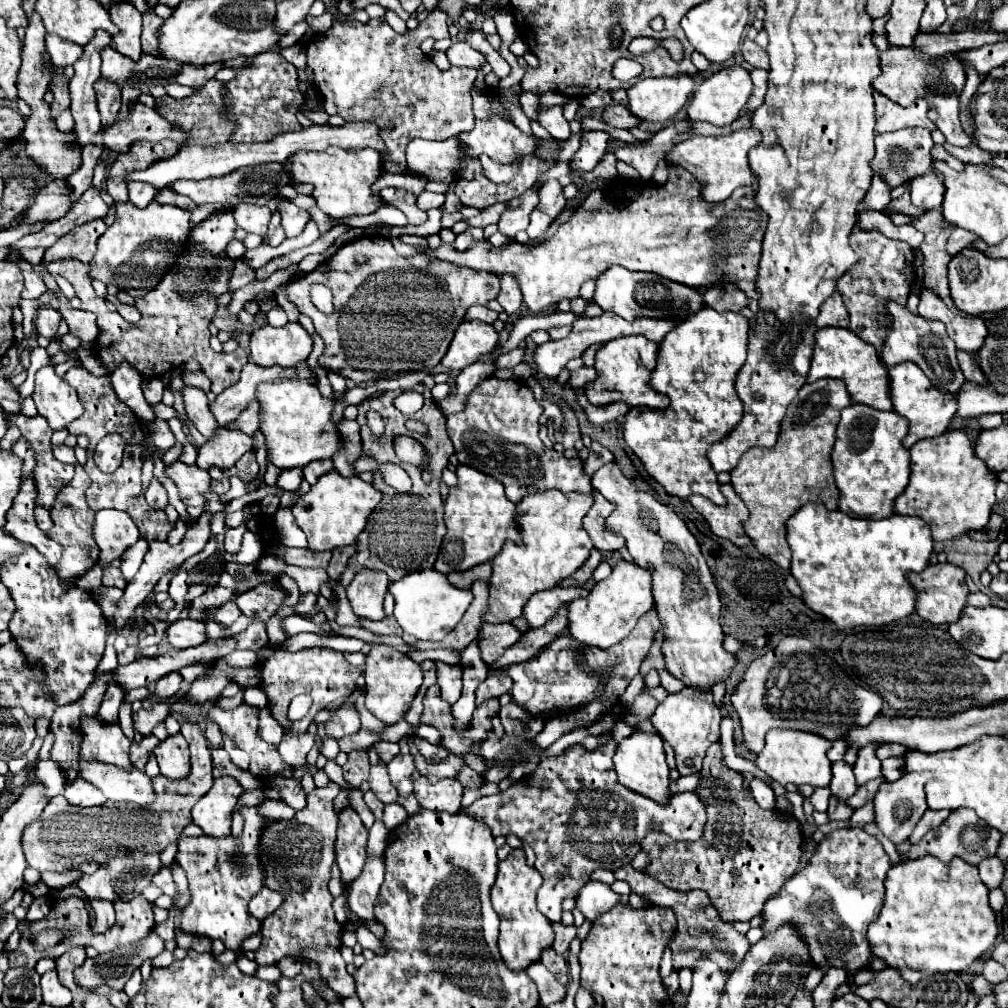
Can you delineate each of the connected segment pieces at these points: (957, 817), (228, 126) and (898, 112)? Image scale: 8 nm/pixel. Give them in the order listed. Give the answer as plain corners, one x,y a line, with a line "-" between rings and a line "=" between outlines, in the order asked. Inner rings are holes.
955,809
951,811
951,815
945,819
943,825
939,825
937,829
929,831
927,835
923,835
923,839
919,843
899,843
897,853
903,859
919,859
923,855
933,855
943,863
949,863
953,857
963,859
965,863
971,865
979,865
983,859
993,857
997,853
997,847
1001,843
1001,833
995,831
991,825
983,823
983,819
979,819
975,815
975,811
971,809
=
211,79
201,91
193,93
185,99
173,99
169,95
155,99
155,109
171,123
177,123
189,131
189,145
215,145
225,143
231,137
231,131
235,131
235,123
223,115
223,95
225,95
225,83
=
875,93
875,131
885,133
885,131
897,131
905,127
925,127
929,131
935,131
937,127
929,121
927,117
927,101
919,99
917,103
909,107
901,107
887,99
881,93

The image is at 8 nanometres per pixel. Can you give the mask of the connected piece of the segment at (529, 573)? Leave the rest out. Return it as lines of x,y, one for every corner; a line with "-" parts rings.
551,489
551,491
527,495
517,505
519,507
519,515
515,517
515,521
519,525
519,533
523,537
523,543
521,545
513,545
511,543
509,555
501,557
501,551
499,551
495,555
495,559
493,559
493,575
487,581
489,583
489,609
487,609
487,613
483,613
483,621
485,623
511,623
513,619
521,617
523,615
523,607
525,607
525,603
529,601
529,597
533,593
557,587
559,581
563,581
569,575
573,575
589,559
589,551
593,549
593,543
591,543
587,531
583,529
581,519
587,515
591,503
593,503
593,499
589,495
583,495
583,493
563,495
561,491

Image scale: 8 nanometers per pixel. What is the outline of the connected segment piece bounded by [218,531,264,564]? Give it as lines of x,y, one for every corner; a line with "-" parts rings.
246,531
243,535
241,548
238,553
231,554
225,550
218,551
218,555
226,562
238,562
238,564
250,564
262,555
264,545
256,533

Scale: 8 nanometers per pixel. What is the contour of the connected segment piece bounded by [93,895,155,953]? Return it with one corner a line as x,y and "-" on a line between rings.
139,895
130,901
122,901
117,899
113,902
116,921
113,927
108,931
103,933
103,935
93,935
93,937
103,937
103,945
107,947
105,951
99,951
99,953
107,953
111,949
117,949
121,945
126,945
127,943
133,943
134,941
140,941
155,927
155,919
153,919
153,903
149,903
145,897

